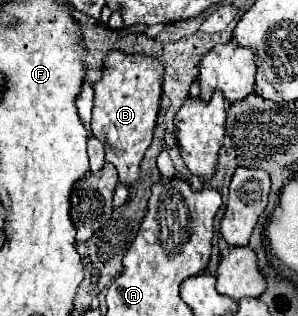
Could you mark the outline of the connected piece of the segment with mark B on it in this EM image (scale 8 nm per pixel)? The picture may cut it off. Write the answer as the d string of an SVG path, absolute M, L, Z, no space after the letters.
M110 51L104 59L104 77L94 83L90 129L106 147L106 161L118 169L118 181L130 187L140 177L140 161L152 143L162 95L162 63L158 57L124 55Z

